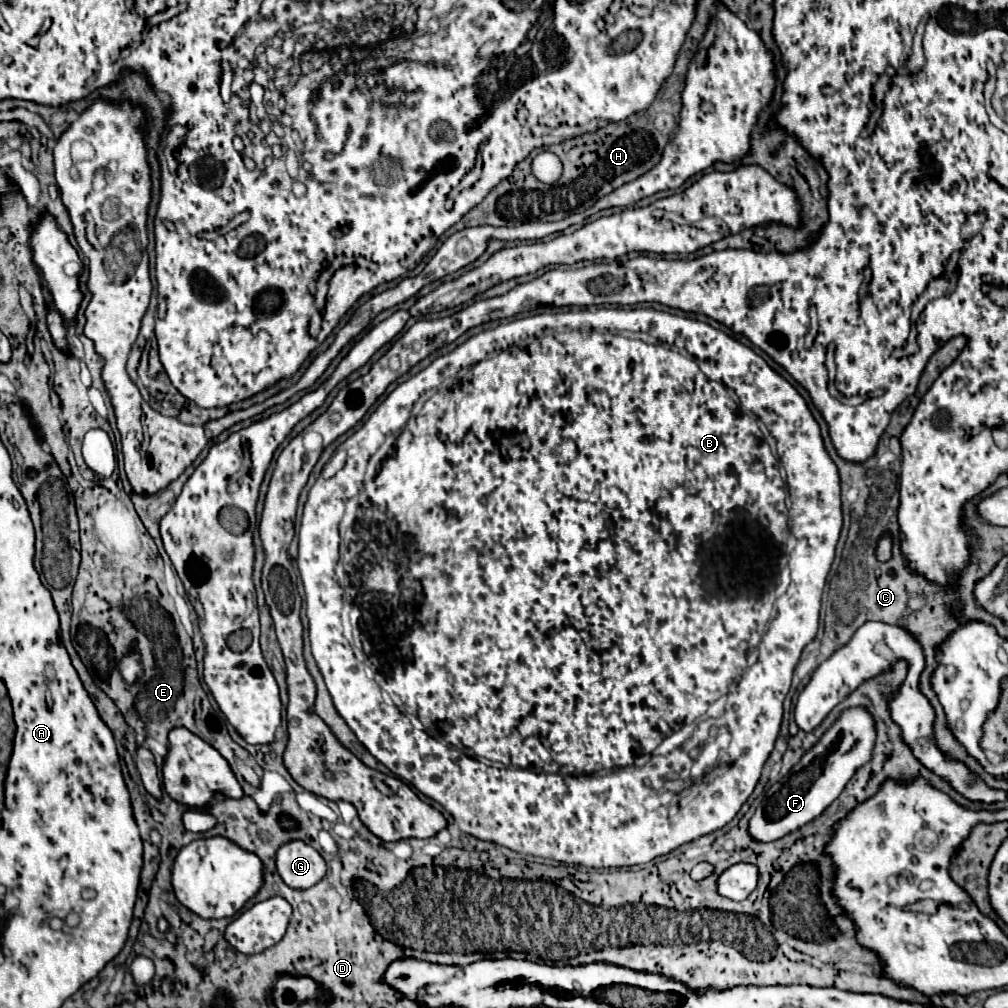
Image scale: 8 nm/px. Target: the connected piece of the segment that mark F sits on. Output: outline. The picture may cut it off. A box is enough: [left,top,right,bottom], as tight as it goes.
[750,708,876,842]

